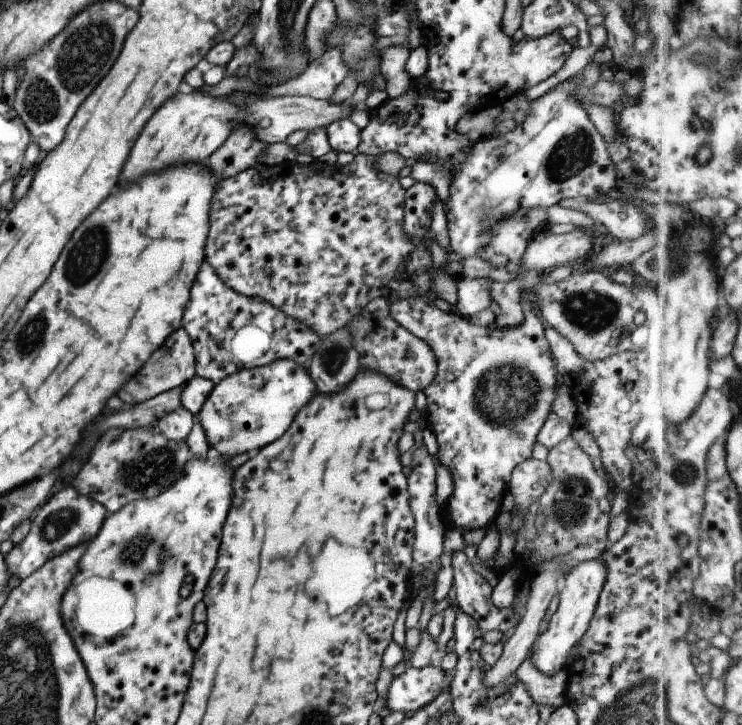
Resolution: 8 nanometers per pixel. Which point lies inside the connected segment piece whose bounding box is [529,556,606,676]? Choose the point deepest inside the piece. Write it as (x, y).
(579, 593)

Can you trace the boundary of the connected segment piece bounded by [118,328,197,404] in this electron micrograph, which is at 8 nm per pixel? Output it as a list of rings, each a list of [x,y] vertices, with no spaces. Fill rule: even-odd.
[[[180,328],[170,334],[166,342],[164,342],[164,346],[150,356],[150,360],[138,370],[136,378],[132,382],[128,382],[124,388],[120,388],[118,398],[122,402],[138,404],[171,388],[183,386],[189,379],[196,375],[196,365],[192,340],[188,336],[188,333],[183,328]]]

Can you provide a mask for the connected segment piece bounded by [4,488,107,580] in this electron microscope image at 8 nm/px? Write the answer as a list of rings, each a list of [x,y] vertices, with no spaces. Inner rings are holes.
[[[64,488],[64,490],[60,490],[58,494],[50,496],[50,498],[35,511],[28,536],[26,536],[20,544],[14,544],[11,551],[4,557],[8,574],[24,580],[24,578],[28,578],[32,572],[36,572],[45,562],[48,562],[48,559],[62,554],[62,552],[68,550],[68,548],[74,548],[74,546],[78,546],[78,544],[82,544],[82,542],[86,542],[86,540],[90,540],[90,538],[93,539],[98,534],[104,522],[106,510],[107,508],[104,508],[99,502],[90,500],[90,498],[86,498],[86,496],[78,496],[78,492],[76,492],[74,488]]]

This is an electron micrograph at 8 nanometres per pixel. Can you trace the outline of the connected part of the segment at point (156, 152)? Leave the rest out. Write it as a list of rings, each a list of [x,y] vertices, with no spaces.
[[[200,89],[192,92],[178,92],[168,98],[144,126],[130,158],[122,170],[122,182],[130,182],[130,178],[138,178],[138,174],[146,174],[146,170],[162,170],[162,166],[172,164],[203,164],[207,158],[224,144],[224,140],[232,134],[236,124],[246,124],[260,142],[274,144],[286,142],[290,134],[296,131],[313,128],[327,128],[336,120],[346,120],[356,111],[356,106],[332,104],[329,100],[312,97],[262,97],[246,96],[242,104],[234,104],[224,97],[214,98],[202,94]]]

